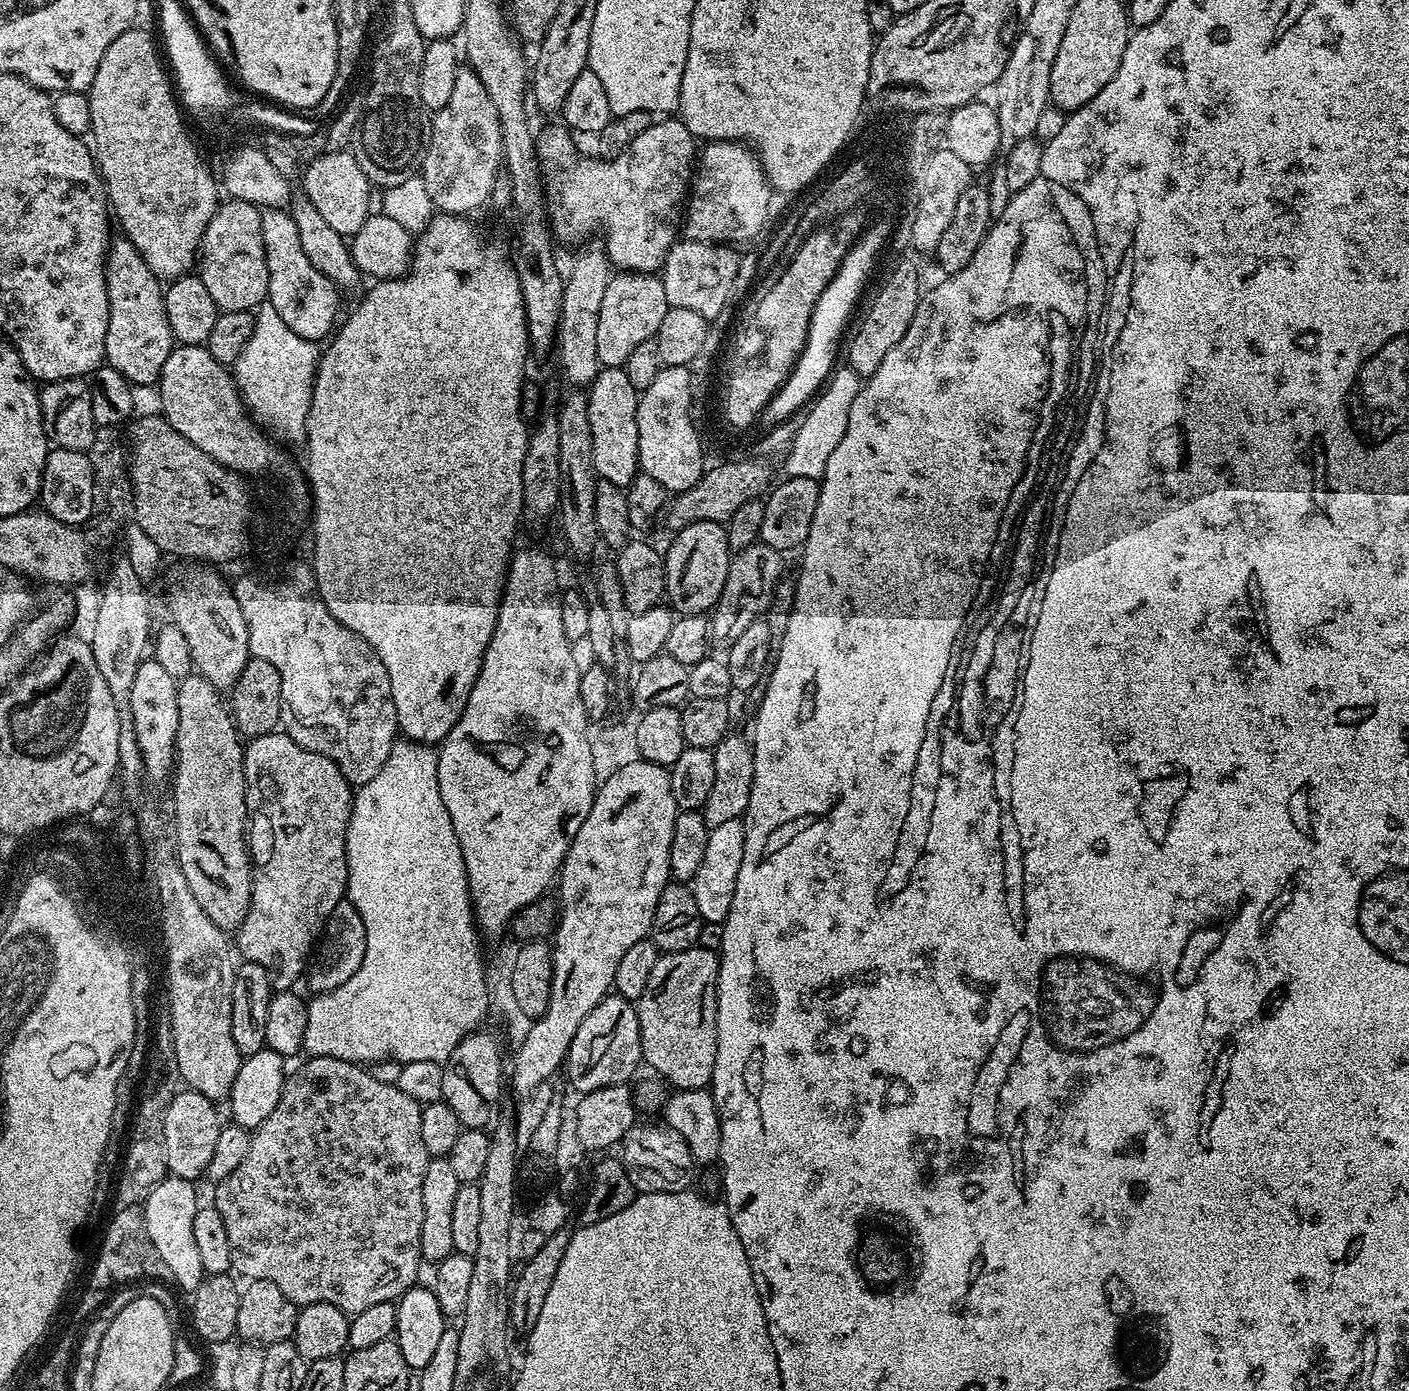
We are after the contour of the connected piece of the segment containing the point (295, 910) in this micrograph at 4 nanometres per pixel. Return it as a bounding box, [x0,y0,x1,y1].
[234,731,354,990]

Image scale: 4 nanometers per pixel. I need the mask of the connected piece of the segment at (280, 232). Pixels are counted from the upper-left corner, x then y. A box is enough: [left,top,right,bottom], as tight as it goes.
[260,207,341,342]

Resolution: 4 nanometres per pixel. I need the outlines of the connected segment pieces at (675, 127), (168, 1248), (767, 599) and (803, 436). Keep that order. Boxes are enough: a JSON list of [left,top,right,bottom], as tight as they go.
[[536,118,698,273],[142,1174,206,1294],[710,542,785,645],[782,366,862,480]]

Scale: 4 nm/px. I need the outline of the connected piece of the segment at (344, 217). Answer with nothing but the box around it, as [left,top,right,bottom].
[303,150,370,238]

